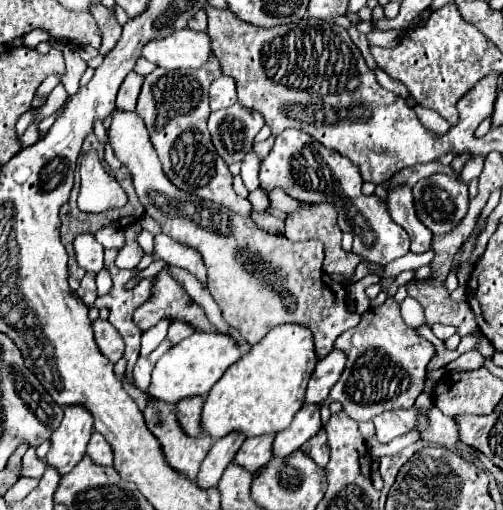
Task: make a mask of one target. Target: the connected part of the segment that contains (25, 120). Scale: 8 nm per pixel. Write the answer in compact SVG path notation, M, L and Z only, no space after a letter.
M58 83L58 85L52 89L52 93L46 97L44 106L39 109L28 109L28 111L18 119L18 123L16 123L16 135L22 135L32 121L36 121L36 119L43 120L58 111L58 107L66 101L66 97L68 97L66 89Z

